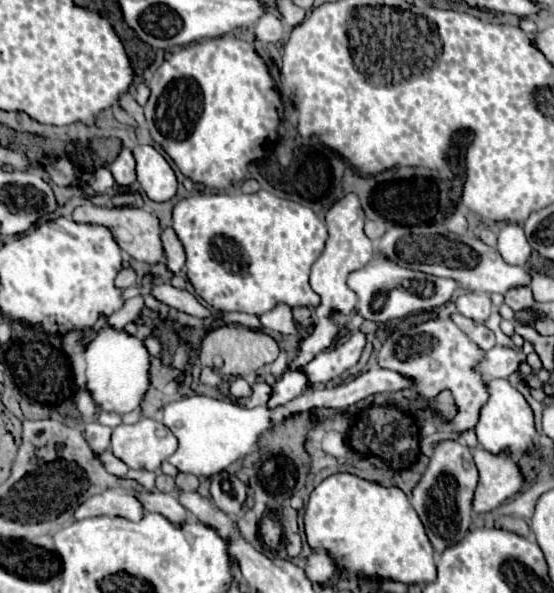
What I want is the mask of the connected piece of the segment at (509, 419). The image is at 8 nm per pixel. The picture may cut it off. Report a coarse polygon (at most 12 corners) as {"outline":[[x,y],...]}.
{"outline":[[490,380],[474,432],[492,454],[536,448],[534,412],[508,380]]}

